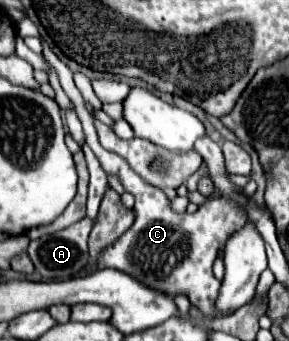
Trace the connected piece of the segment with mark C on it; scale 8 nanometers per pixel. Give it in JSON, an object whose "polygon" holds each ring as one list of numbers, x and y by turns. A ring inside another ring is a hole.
{"polygon":[[24,18,18,24,18,34,20,36,36,36,36,38,40,38,44,58,58,72,58,80,60,80,62,90,68,94,68,98,76,106,76,114,78,114,78,118,80,118,80,122,84,126,84,134,86,134,88,146,98,156,104,172,108,176,116,176,122,182,124,190,134,196,134,208,132,208,134,210,134,224,114,244,110,244,106,248,106,252,100,252,96,266,90,266,88,270,80,272,78,276,88,276,88,274,92,274,96,270,114,268,114,270,126,272,128,276,136,278,140,284,144,284,144,286,148,286,148,288,152,288,156,292,164,292,166,296,174,298,178,294,186,294,188,300,204,316,214,316,216,314,214,306,216,306,220,282,212,274,212,264,214,264,214,260,218,256,218,250,226,244,226,240,234,234,234,230,238,230,244,224,246,208,242,208,234,200,224,200,222,196,218,196,218,198,206,200,194,214,174,212,170,208,170,200,166,198,166,194,160,188,154,188,154,186,146,184,140,176,134,176,134,172,130,172,130,166,126,164,126,160,122,160,118,154,108,152,108,150,104,150,100,146,92,114,88,112,82,94,74,86,70,68,54,54,54,50,40,36,40,32,32,24,32,20],[172,260,180,260,180,262,172,268]]}

